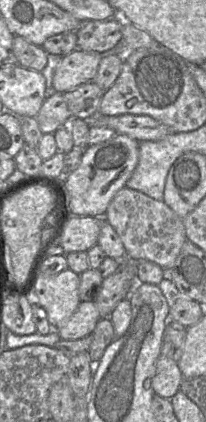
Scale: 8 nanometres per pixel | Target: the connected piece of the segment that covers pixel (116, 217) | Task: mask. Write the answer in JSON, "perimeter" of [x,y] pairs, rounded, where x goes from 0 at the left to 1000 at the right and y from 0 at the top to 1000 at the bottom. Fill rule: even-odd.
{"perimeter":[[[617,443],[578,450],[539,474],[510,512],[587,566],[617,611],[636,618],[704,614],[786,637],[835,637],[908,571],[883,519],[796,476],[762,476],[665,450]]]}

